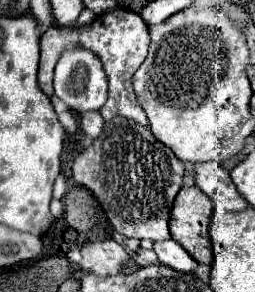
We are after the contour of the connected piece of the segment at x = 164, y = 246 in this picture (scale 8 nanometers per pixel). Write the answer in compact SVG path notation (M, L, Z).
M168 239L168 241L156 241L154 243L154 251L158 255L158 259L176 269L176 271L184 271L184 273L190 273L198 263L182 249L180 243L176 243L174 239Z

